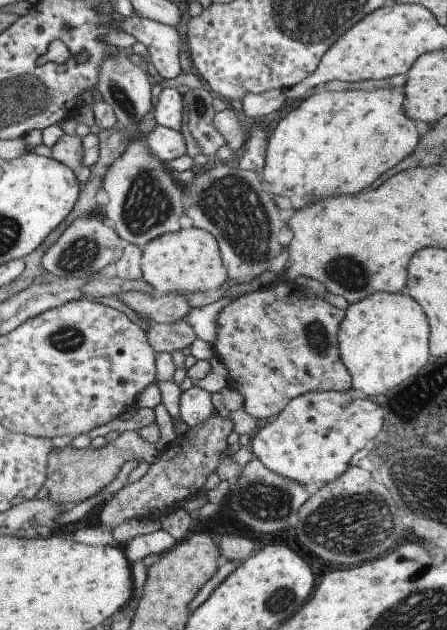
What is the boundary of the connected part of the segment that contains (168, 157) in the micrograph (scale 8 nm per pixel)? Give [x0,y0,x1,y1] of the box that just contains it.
[147,125,187,163]

